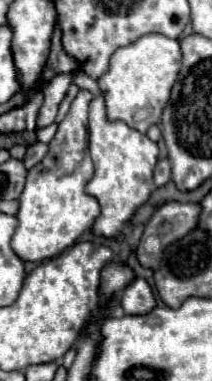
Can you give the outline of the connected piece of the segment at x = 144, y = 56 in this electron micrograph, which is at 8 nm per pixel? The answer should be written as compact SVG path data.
M147 34L137 42L119 48L109 62L109 70L97 80L99 92L105 98L107 118L125 122L141 134L145 134L153 124L161 122L163 108L169 100L171 88L177 80L181 68L179 42L165 38L163 34Z

